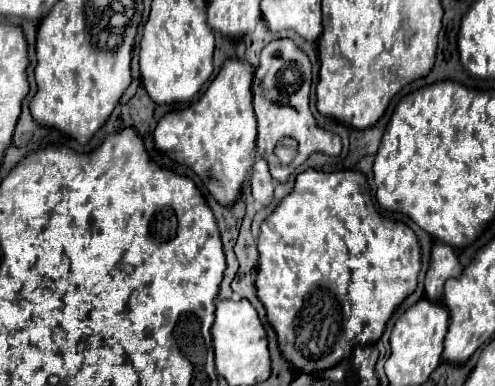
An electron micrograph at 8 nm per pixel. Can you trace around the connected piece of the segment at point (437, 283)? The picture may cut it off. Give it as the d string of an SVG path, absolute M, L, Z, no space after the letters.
M436 243L432 247L430 269L426 273L426 299L428 301L442 301L442 287L444 281L450 277L460 277L462 265L458 261L456 251L446 243Z

